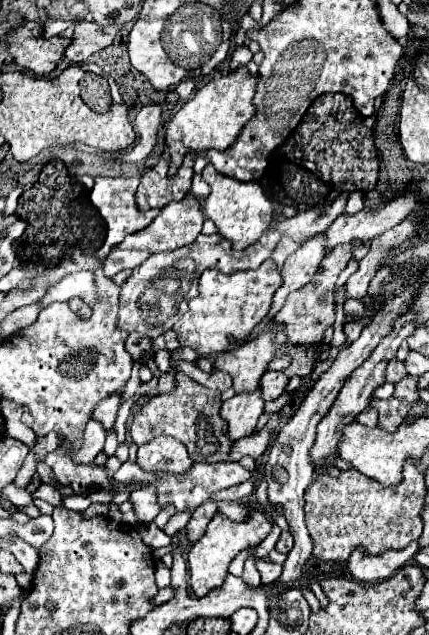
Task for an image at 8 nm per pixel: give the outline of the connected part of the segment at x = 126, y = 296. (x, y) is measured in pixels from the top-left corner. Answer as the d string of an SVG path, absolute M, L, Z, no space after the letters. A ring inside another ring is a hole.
M268 228L262 234L262 240L248 246L242 252L232 250L230 242L220 234L200 234L198 240L192 244L178 248L174 252L160 252L152 254L142 266L138 266L128 282L122 286L120 294L120 320L118 328L126 332L140 332L144 336L160 336L170 330L178 318L188 310L188 300L198 294L198 278L206 268L218 268L222 272L234 274L240 270L254 270L258 264L270 258L272 250L276 248L280 234Z

